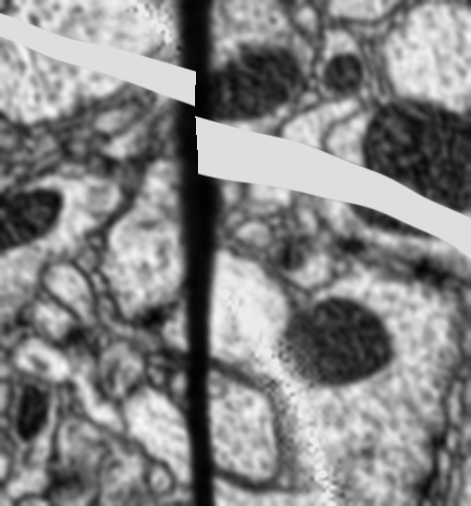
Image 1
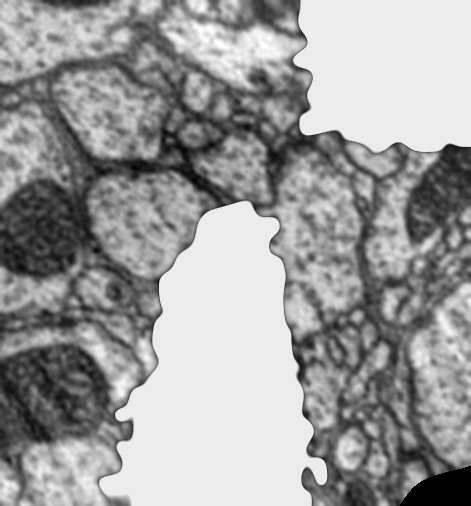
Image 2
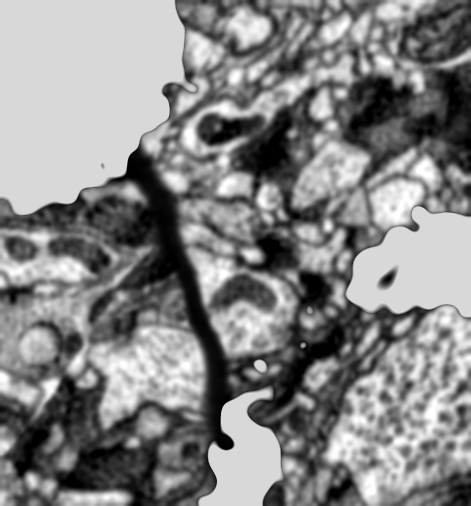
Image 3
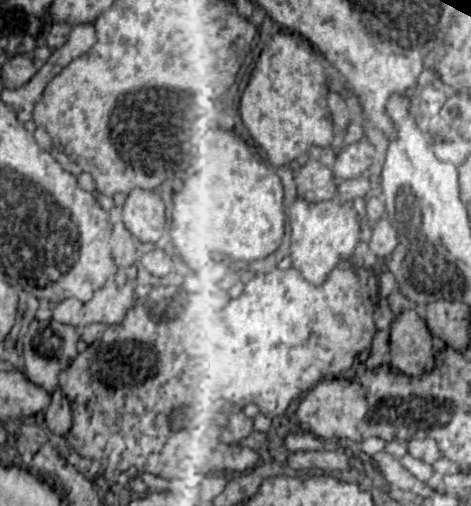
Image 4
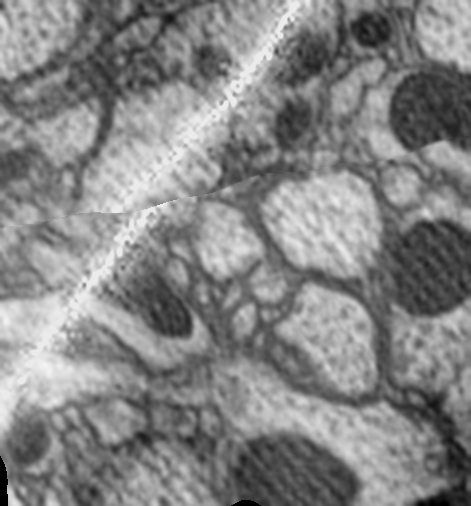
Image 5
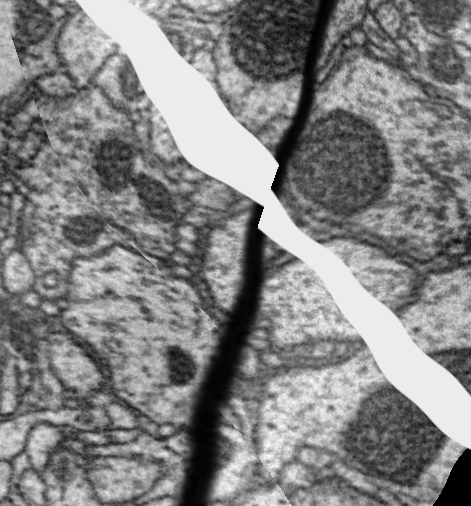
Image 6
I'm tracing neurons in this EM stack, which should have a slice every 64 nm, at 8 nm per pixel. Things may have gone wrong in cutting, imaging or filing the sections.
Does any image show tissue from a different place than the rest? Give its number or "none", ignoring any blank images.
3

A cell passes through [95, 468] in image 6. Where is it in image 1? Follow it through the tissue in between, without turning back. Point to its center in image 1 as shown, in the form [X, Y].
[66, 282]

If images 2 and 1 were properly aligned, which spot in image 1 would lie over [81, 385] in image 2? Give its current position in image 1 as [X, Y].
[387, 150]

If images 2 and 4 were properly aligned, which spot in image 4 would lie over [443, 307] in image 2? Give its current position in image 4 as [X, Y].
[322, 483]

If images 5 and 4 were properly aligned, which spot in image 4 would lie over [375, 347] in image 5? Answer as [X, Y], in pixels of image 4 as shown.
[253, 72]

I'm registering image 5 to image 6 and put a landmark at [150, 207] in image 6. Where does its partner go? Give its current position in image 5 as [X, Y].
[283, 115]

